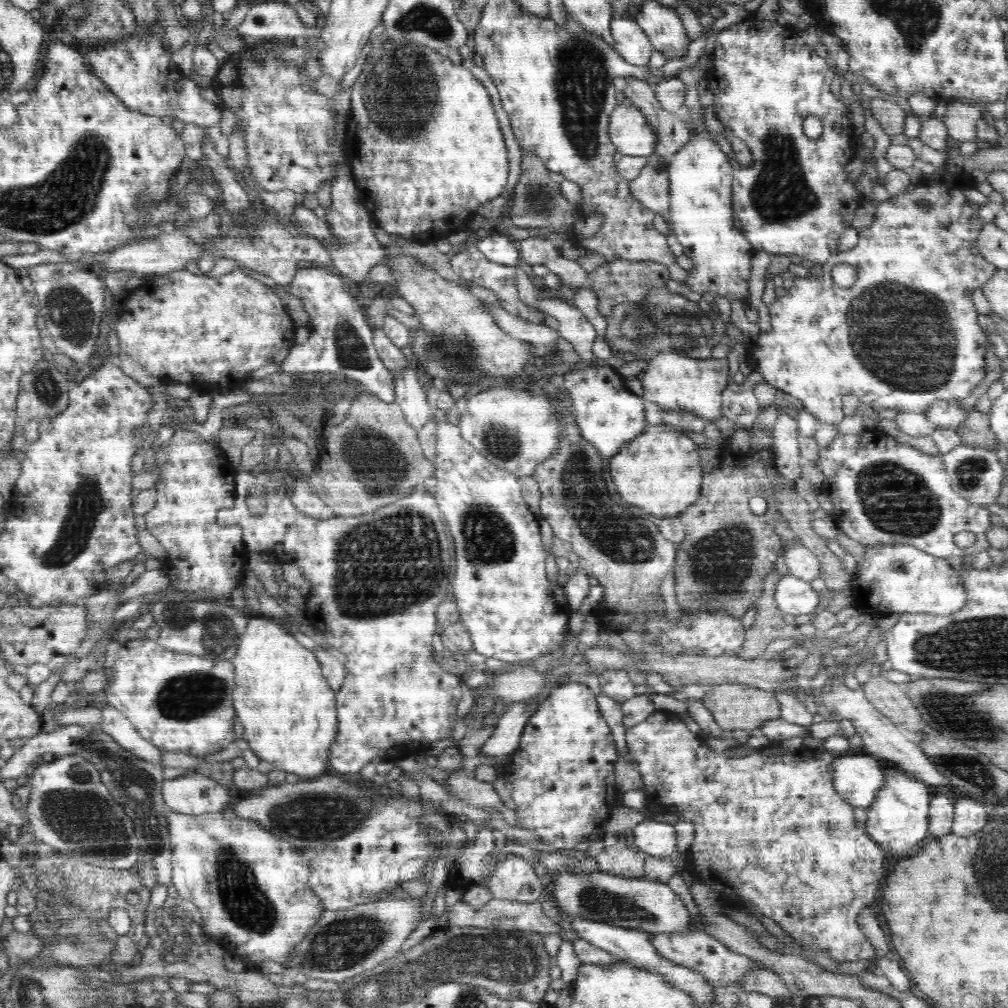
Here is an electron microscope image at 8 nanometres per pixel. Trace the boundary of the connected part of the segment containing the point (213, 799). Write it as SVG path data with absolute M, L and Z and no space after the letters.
M193 771L188 775L182 775L171 780L165 780L161 788L161 793L167 806L167 810L177 812L178 814L206 814L210 812L221 812L230 806L230 799L233 796L230 794L230 790L226 786L222 786L220 783L208 778L207 775L198 774Z

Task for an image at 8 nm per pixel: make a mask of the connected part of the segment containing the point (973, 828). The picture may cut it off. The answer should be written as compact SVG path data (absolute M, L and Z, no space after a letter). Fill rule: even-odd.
M957 798L953 806L953 825L951 832L958 836L977 833L987 822L989 814L982 802L969 798Z

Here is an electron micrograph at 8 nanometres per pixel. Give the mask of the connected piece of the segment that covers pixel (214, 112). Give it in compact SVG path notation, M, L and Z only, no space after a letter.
M141 30L139 34L120 39L114 44L79 49L92 73L131 110L160 118L168 116L184 124L196 124L200 127L220 127L222 124L222 110L218 105L202 98L200 88L194 81L182 75L167 53L166 39L151 34L145 35Z

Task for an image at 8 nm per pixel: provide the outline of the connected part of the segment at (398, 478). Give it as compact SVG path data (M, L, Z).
M365 391L351 402L344 421L323 433L327 439L320 442L319 469L311 474L308 483L324 503L334 508L335 516L374 512L435 476L435 465L424 455L417 430L406 422L395 402L384 402Z

